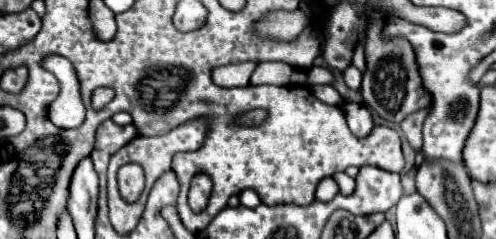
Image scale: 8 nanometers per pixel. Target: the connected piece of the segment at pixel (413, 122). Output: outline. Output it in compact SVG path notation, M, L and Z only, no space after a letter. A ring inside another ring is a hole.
M429 108L419 110L401 122L401 132L405 134L405 138L409 140L409 144L415 152L421 150L421 128L423 128L423 120L427 114L429 114Z

